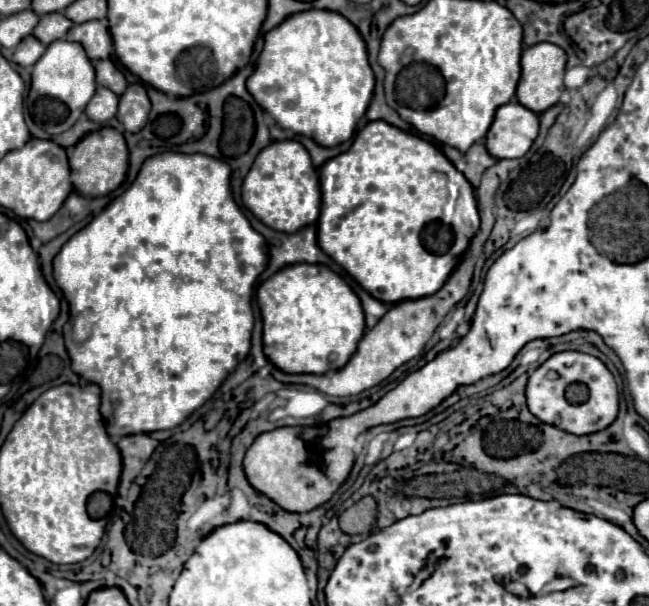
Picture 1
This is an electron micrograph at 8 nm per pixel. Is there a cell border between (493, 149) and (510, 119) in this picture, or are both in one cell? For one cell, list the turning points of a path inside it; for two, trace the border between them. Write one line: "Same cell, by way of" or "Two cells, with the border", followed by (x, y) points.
Same cell, by way of (506, 134)

